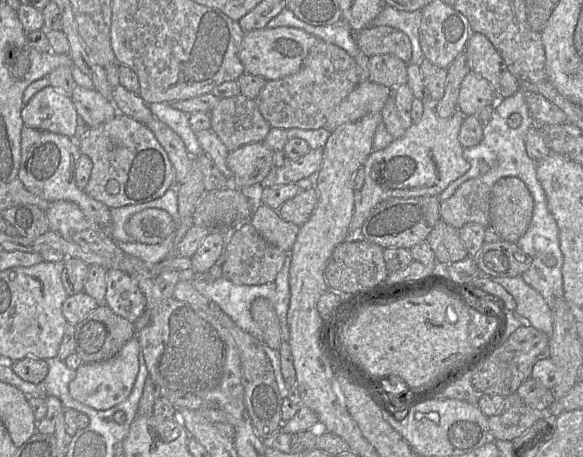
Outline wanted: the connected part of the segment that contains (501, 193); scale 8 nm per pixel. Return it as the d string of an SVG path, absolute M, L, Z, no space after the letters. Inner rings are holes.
M508 176L500 178L493 186L490 200L490 226L493 227L501 240L515 242L527 231L534 212L534 199L526 184L518 177Z

